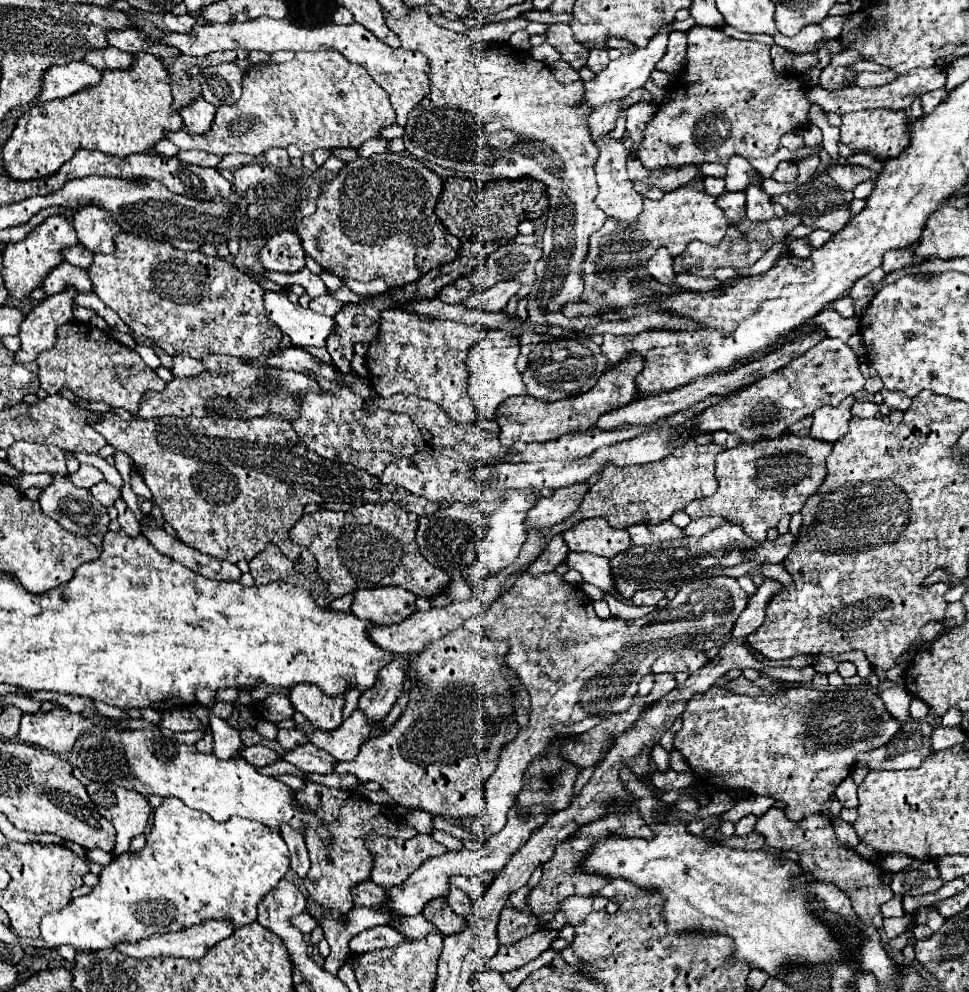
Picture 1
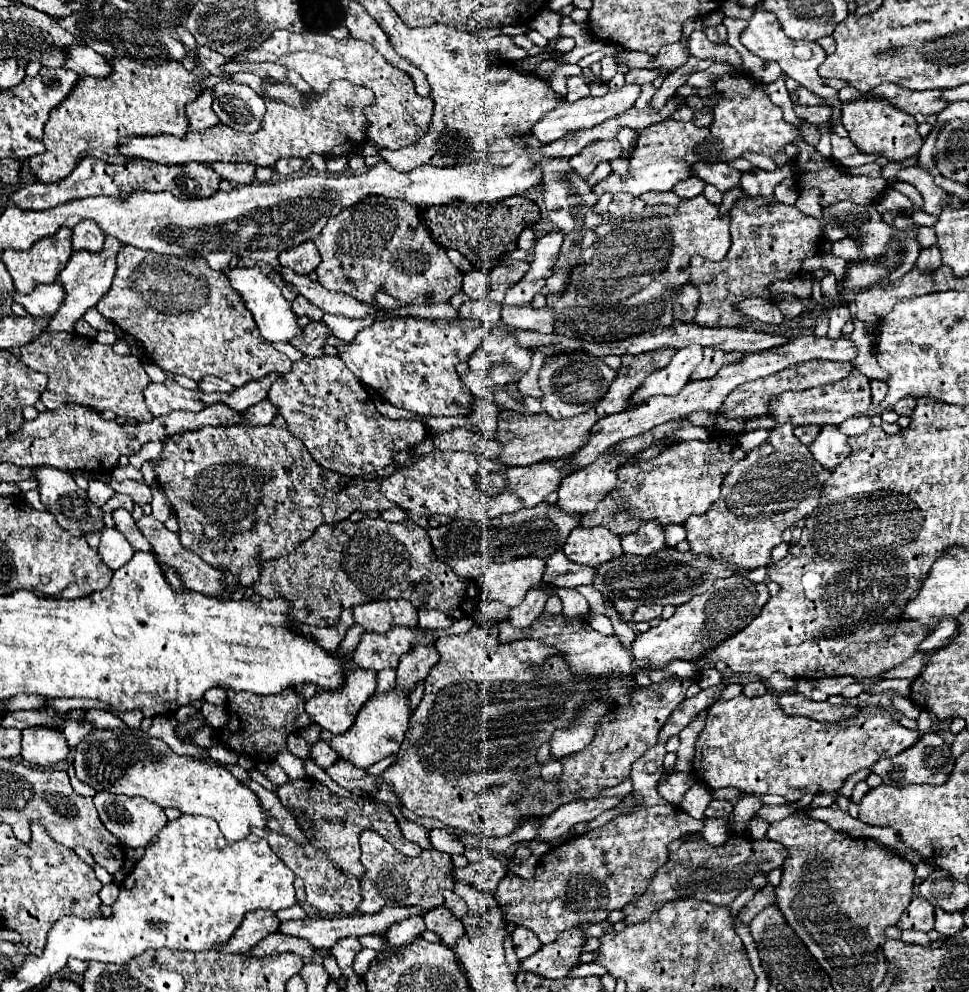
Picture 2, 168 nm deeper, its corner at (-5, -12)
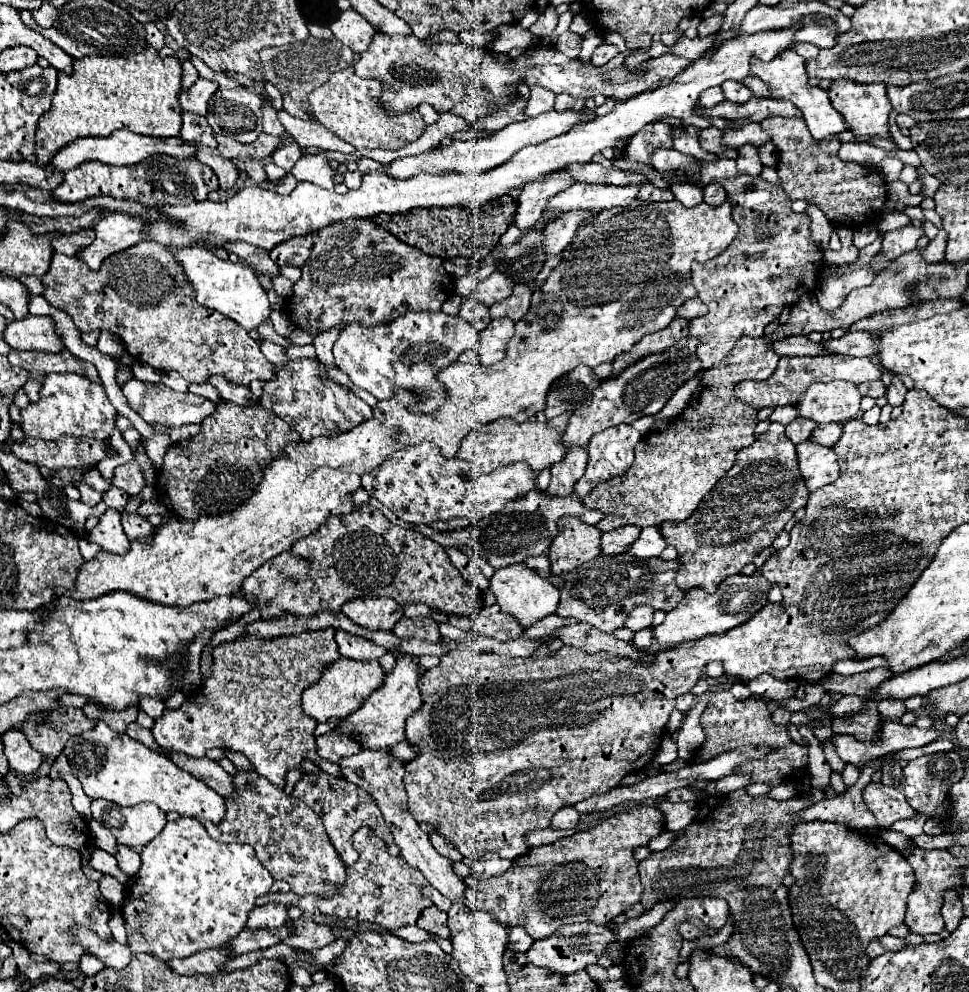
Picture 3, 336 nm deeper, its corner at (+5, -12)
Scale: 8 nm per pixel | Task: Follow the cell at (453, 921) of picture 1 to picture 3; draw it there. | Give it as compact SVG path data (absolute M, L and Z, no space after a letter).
M432 905L432 907L428 907L428 909L424 909L424 911L420 913L416 925L418 925L420 929L432 933L432 935L438 935L438 937L442 937L442 939L450 939L450 929L448 929L448 925L446 925L446 919L448 919L446 913Z

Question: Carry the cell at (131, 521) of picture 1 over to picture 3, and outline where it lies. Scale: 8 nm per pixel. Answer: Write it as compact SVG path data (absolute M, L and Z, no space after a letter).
M106 509L100 517L100 523L88 533L88 539L98 543L104 551L124 555L130 547L130 541L120 525L120 513L116 509Z

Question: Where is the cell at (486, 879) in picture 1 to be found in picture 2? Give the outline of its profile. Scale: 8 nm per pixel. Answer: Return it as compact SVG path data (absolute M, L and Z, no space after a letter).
M484 853L482 861L478 863L468 863L462 869L454 871L454 877L462 883L468 883L472 887L476 887L482 893L496 893L496 885L502 881L502 877L506 875L504 865L492 855L492 853Z

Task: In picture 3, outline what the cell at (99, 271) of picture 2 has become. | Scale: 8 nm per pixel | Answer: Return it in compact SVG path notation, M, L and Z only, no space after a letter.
M120 213L106 215L94 225L94 231L98 235L94 243L88 245L82 253L78 253L78 257L86 265L90 265L90 269L100 269L102 261L112 253L140 243L144 239L144 225L146 223L138 217L122 217Z

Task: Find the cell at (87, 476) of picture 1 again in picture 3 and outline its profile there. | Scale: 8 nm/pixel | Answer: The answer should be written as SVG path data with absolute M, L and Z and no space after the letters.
M82 483L82 485L78 485L78 491L80 491L80 501L82 503L86 503L86 505L98 505L100 501L102 501L102 493L98 493L96 489L92 489L90 485L86 485L86 483Z

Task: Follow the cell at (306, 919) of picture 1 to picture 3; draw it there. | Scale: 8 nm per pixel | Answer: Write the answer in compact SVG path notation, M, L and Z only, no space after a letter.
M206 949L206 951L198 951L186 959L174 959L168 961L166 965L178 973L178 975L198 975L198 973L220 973L222 965L228 961L228 953L226 949Z

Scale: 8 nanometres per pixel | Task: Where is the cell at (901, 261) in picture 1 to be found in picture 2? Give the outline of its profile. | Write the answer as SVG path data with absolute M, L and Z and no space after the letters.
M928 247L928 249L922 249L918 259L916 259L916 265L914 269L920 271L920 273L930 273L934 269L940 267L940 251L936 247Z

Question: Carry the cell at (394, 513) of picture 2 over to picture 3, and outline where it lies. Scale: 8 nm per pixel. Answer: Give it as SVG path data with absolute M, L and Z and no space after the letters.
M530 491L526 497L518 499L518 501L510 501L502 507L502 511L466 527L460 531L436 531L428 525L414 525L416 531L420 531L422 535L430 537L432 541L436 541L442 547L460 547L460 545L468 545L474 549L476 555L484 557L494 569L500 567L508 567L512 563L522 563L524 557L534 557L534 555L546 555L548 553L548 545L552 543L552 539L558 533L558 521L562 515L574 515L578 519L582 519L584 523L596 525L598 521L602 521L604 513L598 509L588 509L584 507L582 499L578 495L570 495L570 497L548 497L544 495L544 491Z

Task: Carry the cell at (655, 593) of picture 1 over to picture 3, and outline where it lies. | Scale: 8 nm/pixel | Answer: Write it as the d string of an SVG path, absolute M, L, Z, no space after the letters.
M638 607L638 609L632 609L624 621L624 627L628 627L630 631L640 631L640 629L646 629L646 627L652 627L652 617L654 617L654 609L652 607Z

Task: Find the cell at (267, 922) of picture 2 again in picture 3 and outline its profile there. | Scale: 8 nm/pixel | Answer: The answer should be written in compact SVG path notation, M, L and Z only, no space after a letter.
M268 903L264 907L254 907L250 911L248 929L260 929L260 927L268 927L268 929L278 929L286 923L288 919L288 905L282 903Z

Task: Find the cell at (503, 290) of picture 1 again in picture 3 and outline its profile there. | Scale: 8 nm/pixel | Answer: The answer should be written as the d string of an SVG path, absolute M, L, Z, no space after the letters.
M572 211L572 213L564 213L558 219L550 221L544 227L546 229L546 255L550 257L550 255L562 253L574 239L574 233L580 227L580 223L592 217L594 217L592 211Z

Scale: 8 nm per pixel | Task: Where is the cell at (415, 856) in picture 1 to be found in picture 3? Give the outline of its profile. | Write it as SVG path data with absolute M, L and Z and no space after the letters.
M362 827L354 833L354 849L358 851L358 861L350 867L346 867L346 881L338 887L334 897L320 897L320 895L306 895L298 897L294 893L286 895L274 895L268 893L258 899L258 905L278 901L288 905L300 905L306 913L322 913L322 915L334 915L334 917L350 917L358 921L370 921L380 925L386 931L404 927L404 925L416 925L418 915L432 905L430 899L422 897L420 887L426 885L426 879L418 873L418 869L410 867L404 857L392 857L386 851L386 845L382 839L376 837L376 833L368 827Z

